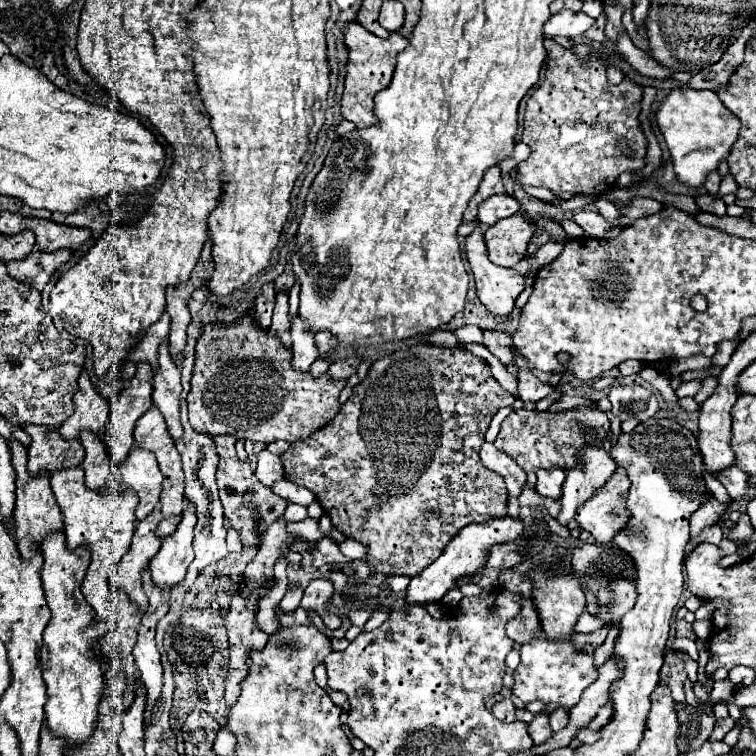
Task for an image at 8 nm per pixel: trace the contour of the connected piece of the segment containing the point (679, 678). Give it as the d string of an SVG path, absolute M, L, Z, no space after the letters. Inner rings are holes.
M666 649L664 653L664 665L660 669L660 683L668 685L672 691L672 697L676 701L684 701L684 651L672 651Z

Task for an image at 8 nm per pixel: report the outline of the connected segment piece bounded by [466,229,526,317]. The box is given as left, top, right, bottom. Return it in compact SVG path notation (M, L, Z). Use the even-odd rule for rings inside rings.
M476 229L466 237L466 255L476 279L478 299L490 313L508 317L514 309L516 297L524 291L526 277L514 269L502 269L488 259L482 229Z

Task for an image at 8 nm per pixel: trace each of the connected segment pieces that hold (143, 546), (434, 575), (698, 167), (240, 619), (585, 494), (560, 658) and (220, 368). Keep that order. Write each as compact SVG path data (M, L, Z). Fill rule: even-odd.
M156 507L144 521L136 525L132 545L122 557L116 577L112 579L112 585L122 589L132 601L138 603L140 613L144 613L148 607L148 597L142 591L142 571L148 569L150 559L154 557L154 553L158 553L162 543L156 537L156 525L160 523L160 519L160 507Z
M512 517L504 519L490 519L490 523L472 523L470 527L464 527L444 549L444 553L430 565L426 571L414 575L410 579L410 585L406 589L406 603L408 605L426 605L426 603L438 603L448 589L456 585L456 579L462 575L478 573L482 569L482 559L486 559L488 547L496 543L508 543L518 539L522 533L522 521L516 521Z
M676 87L660 105L656 113L658 127L670 149L674 173L686 187L698 189L704 185L708 173L716 171L720 161L730 157L732 145L738 139L740 121L724 107L714 91L696 91L686 87Z
M234 591L232 595L232 607L226 615L226 629L228 629L228 639L230 639L230 663L228 663L228 677L226 677L226 707L232 709L238 701L240 695L240 683L246 679L246 673L250 671L250 653L252 651L262 651L262 647L266 647L268 635L262 633L256 627L256 611L258 611L258 599L264 595L266 591L258 591L258 595L252 595L250 599L242 599L238 595L238 591Z
M586 447L580 455L580 463L574 469L566 471L566 481L562 485L560 513L558 523L568 525L574 521L576 509L594 497L594 493L612 477L616 471L614 459L604 451L604 447Z
M530 641L528 645L522 645L520 653L522 661L514 673L512 693L524 703L540 699L546 703L560 703L564 709L572 709L574 703L580 701L582 691L596 679L596 665L588 653L570 651L570 647L558 647L558 643L550 641Z
M252 313L238 319L232 325L208 325L204 327L196 345L196 363L192 375L192 389L186 397L190 425L202 435L232 435L236 439L260 441L264 445L274 441L300 441L328 425L340 411L338 395L344 389L346 379L330 379L328 375L312 377L302 375L290 367L290 351L282 347L282 341L268 331L262 331Z

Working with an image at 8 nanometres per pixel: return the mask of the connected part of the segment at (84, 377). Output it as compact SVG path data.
M82 371L78 379L78 393L74 395L74 413L62 425L60 435L64 439L78 439L82 431L104 435L108 427L108 413L108 401L96 393L88 379L88 373Z

